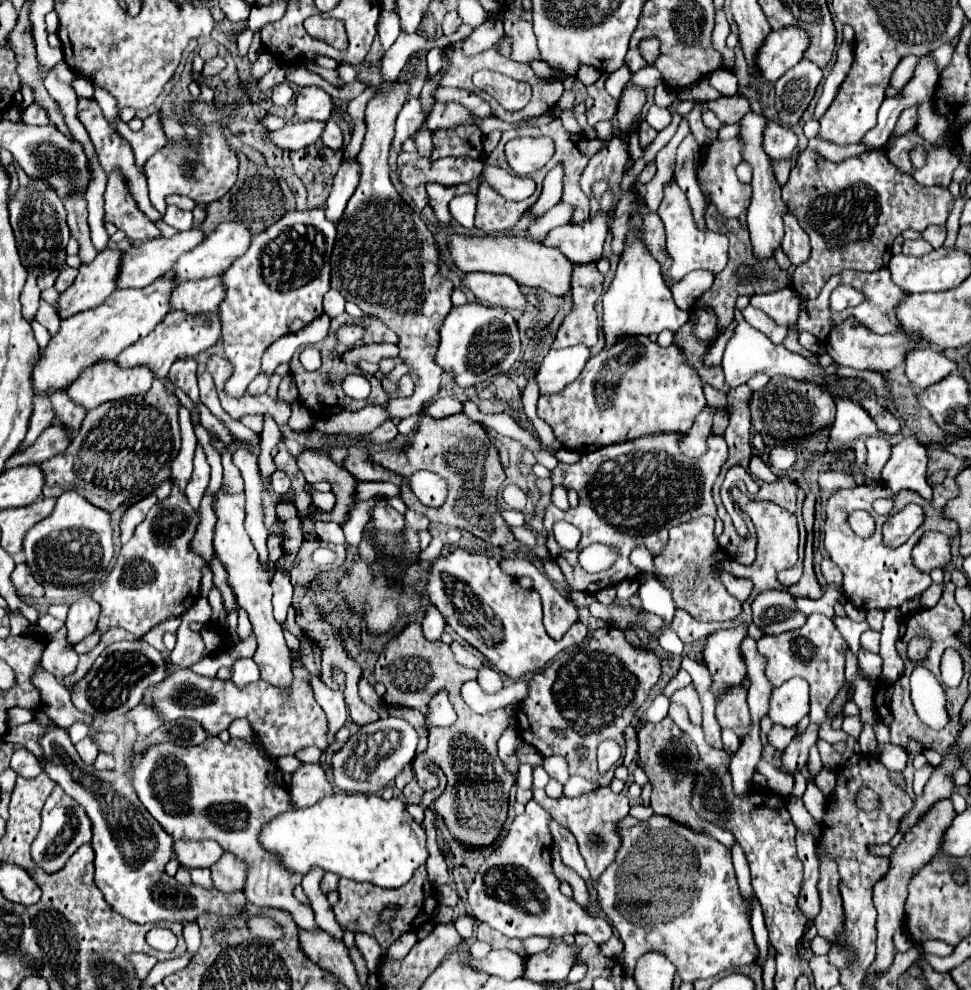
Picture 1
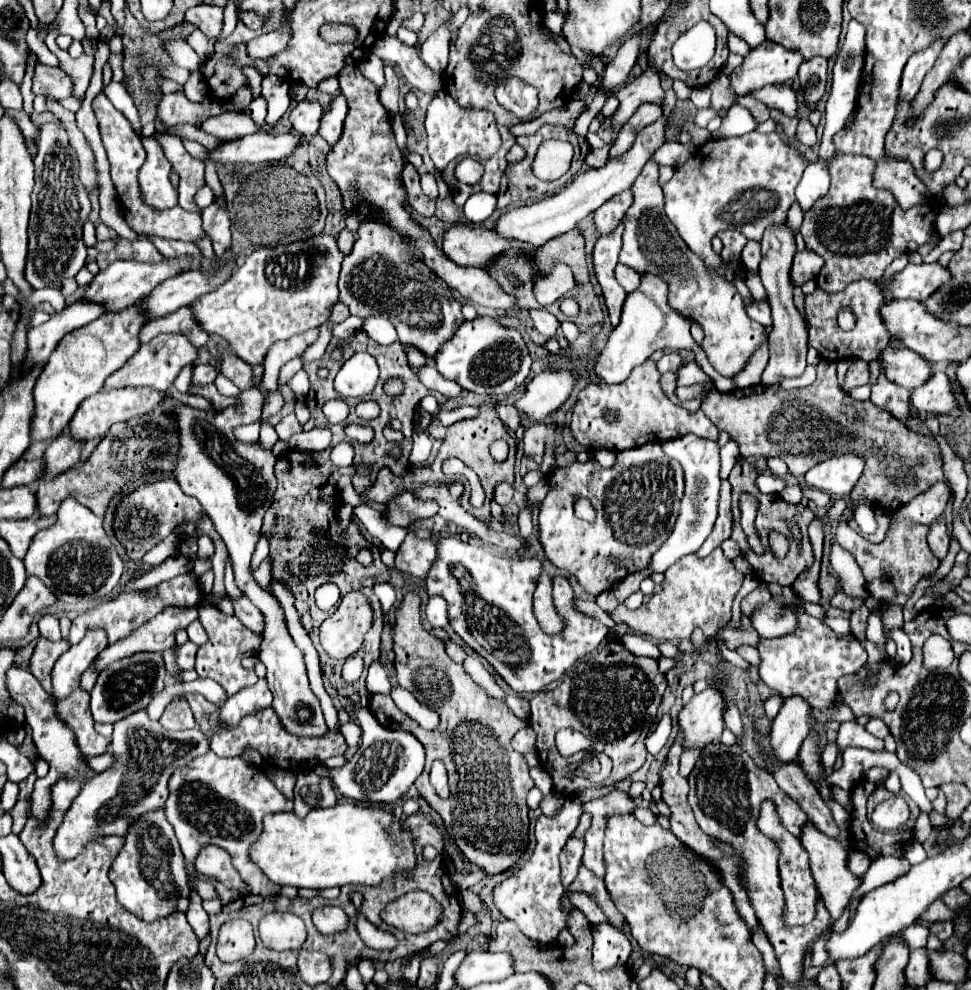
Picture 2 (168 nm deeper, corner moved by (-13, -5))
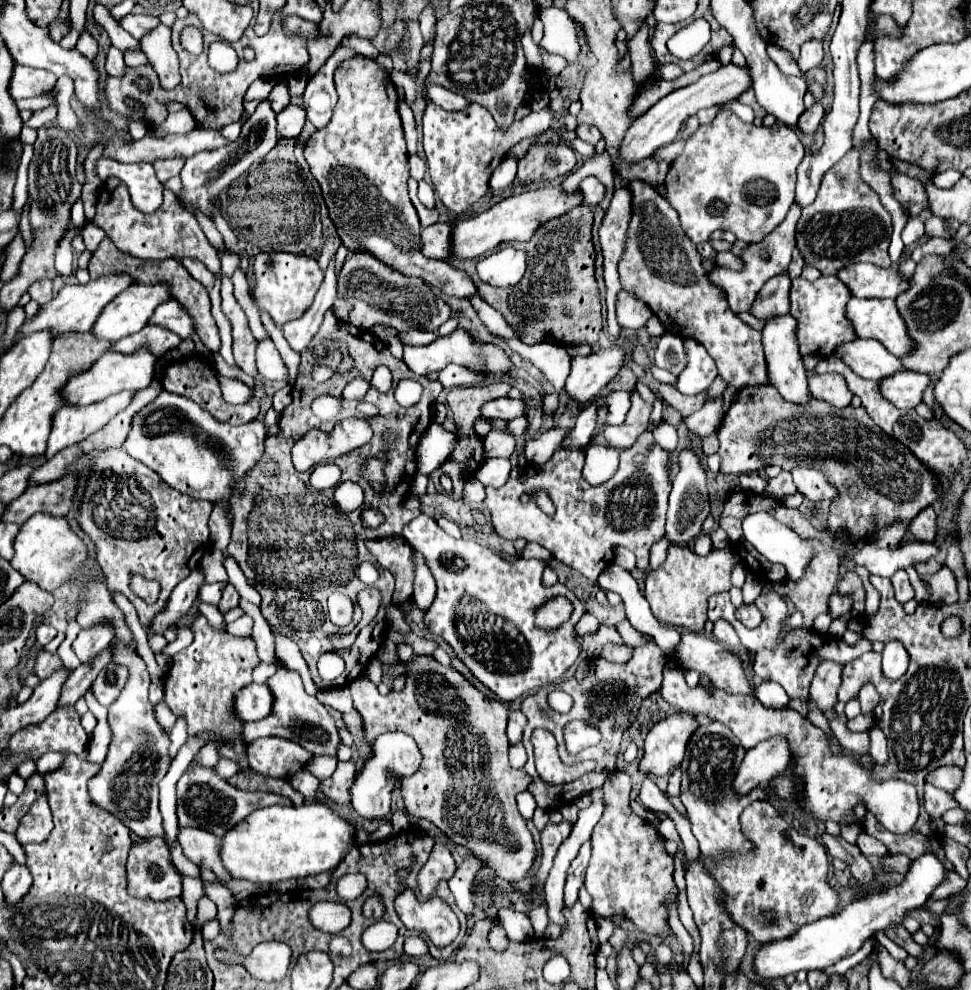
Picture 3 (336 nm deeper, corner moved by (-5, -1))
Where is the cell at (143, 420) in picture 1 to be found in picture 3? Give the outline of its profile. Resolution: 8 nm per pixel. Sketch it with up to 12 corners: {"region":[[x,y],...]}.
{"region":[[77,475],[29,487],[9,503],[3,521],[25,523],[33,513],[67,515]]}

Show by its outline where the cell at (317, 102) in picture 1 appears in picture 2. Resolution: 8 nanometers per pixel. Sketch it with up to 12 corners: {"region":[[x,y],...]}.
{"region":[[301,101],[289,113],[297,133],[315,135],[323,109]]}

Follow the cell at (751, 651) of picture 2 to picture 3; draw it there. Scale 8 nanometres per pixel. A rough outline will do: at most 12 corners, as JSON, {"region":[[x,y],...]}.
{"region":[[727,621],[715,623],[713,635],[729,649],[739,647],[739,637]]}

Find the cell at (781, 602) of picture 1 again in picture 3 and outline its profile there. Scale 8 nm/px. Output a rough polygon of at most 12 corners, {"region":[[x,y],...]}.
{"region":[[755,603],[737,609],[737,619],[749,629],[763,621]]}

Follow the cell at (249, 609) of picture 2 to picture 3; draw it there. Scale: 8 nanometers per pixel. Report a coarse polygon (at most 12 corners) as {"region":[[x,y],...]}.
{"region":[[241,615],[227,625],[231,635],[249,637],[253,629],[253,617]]}

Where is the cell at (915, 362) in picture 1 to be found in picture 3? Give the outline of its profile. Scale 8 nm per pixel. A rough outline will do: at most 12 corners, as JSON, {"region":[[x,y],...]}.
{"region":[[857,339],[837,347],[859,377],[883,381],[901,371],[901,359],[879,341]]}

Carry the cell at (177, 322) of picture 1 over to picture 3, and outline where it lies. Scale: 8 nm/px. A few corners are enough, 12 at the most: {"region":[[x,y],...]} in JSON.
{"region":[[149,349],[107,351],[69,377],[69,405],[89,405],[155,377]]}

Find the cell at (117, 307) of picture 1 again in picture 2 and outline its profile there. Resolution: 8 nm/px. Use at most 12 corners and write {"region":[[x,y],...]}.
{"region":[[137,305],[69,333],[33,387],[53,441],[139,347]]}

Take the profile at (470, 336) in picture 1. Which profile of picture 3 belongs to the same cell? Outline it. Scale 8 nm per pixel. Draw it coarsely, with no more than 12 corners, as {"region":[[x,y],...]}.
{"region":[[465,329],[425,347],[405,347],[403,361],[417,375],[449,363],[471,371],[511,375],[509,355]]}

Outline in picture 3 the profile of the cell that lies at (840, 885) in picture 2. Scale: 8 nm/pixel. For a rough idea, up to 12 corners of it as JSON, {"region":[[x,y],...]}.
{"region":[[821,663],[811,701],[825,713],[835,707],[841,665]]}

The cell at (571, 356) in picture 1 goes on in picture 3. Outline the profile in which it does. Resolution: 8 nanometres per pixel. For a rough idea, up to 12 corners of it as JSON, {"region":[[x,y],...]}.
{"region":[[501,397],[483,405],[487,419],[515,419],[527,415],[523,399]]}

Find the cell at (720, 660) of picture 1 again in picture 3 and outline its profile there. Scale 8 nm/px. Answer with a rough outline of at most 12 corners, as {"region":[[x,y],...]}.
{"region":[[671,713],[645,737],[641,771],[669,775],[699,727],[693,713]]}

